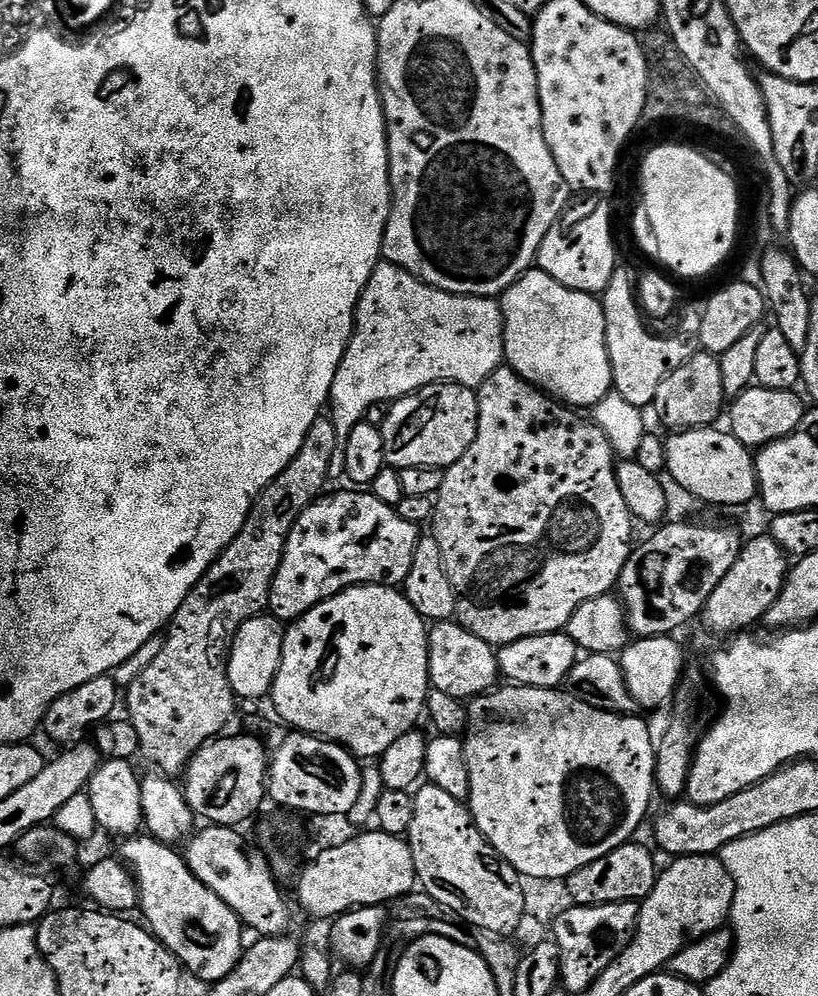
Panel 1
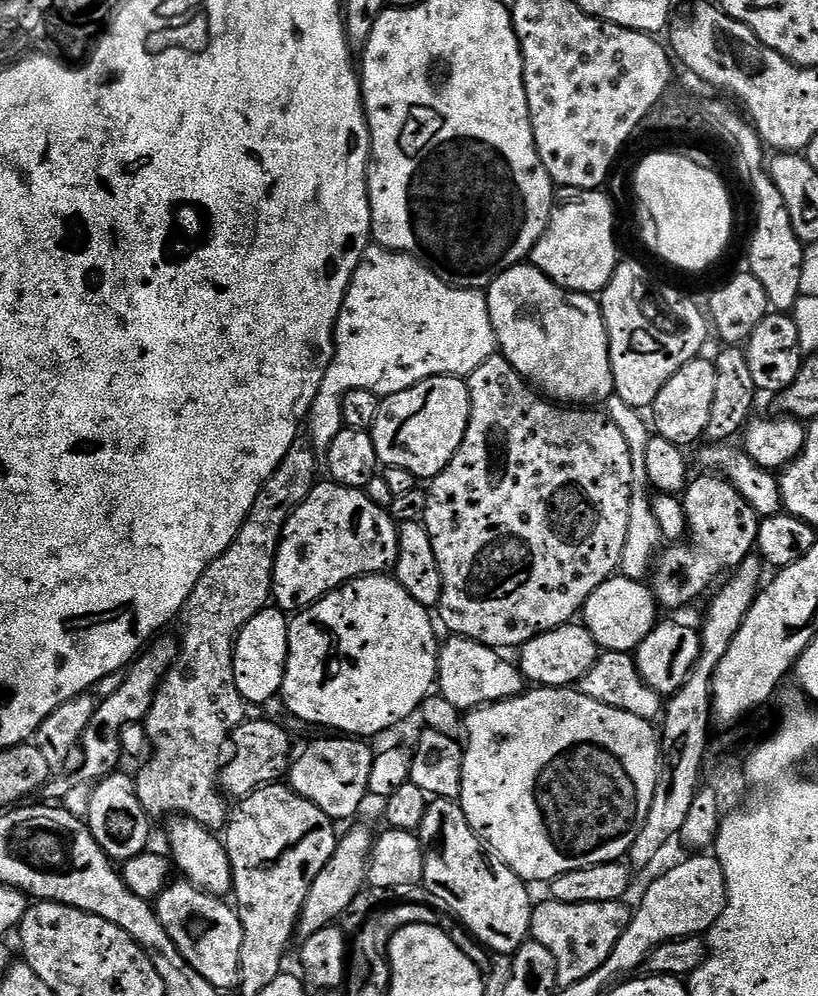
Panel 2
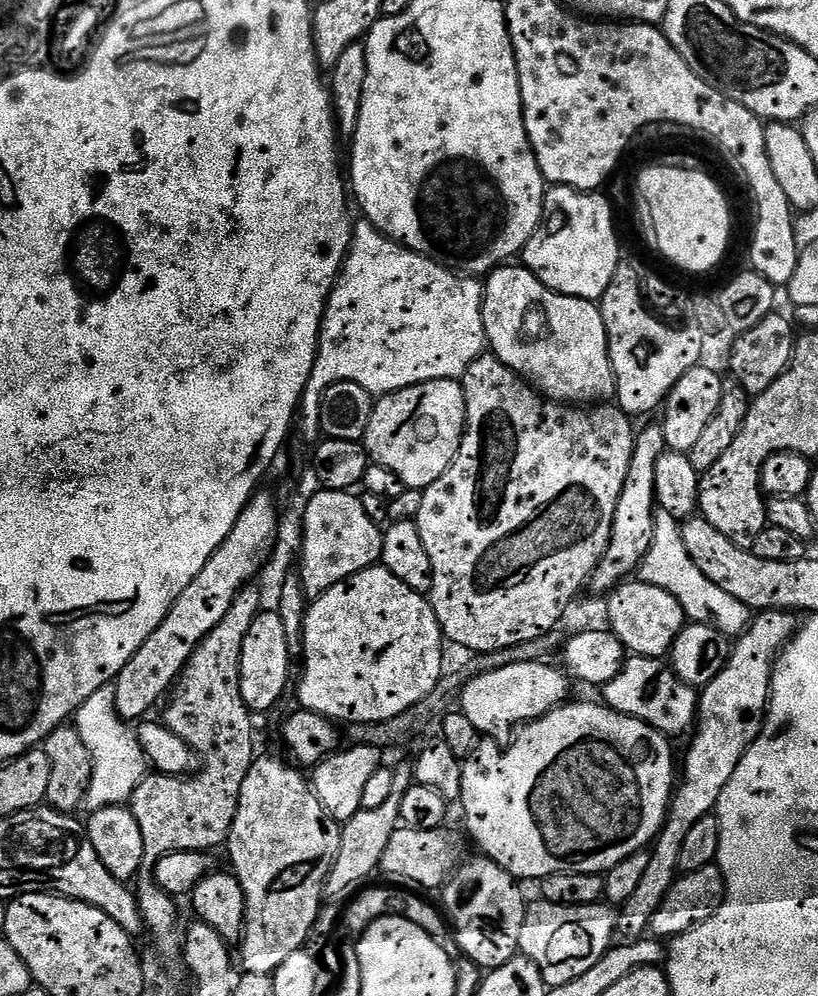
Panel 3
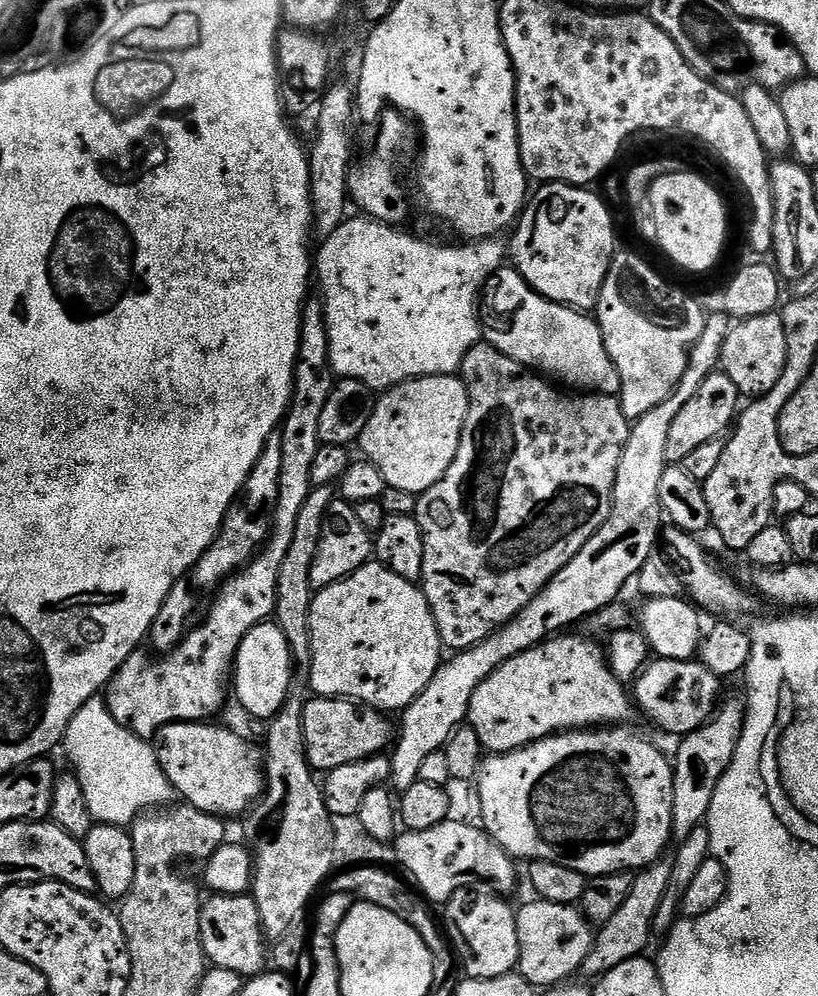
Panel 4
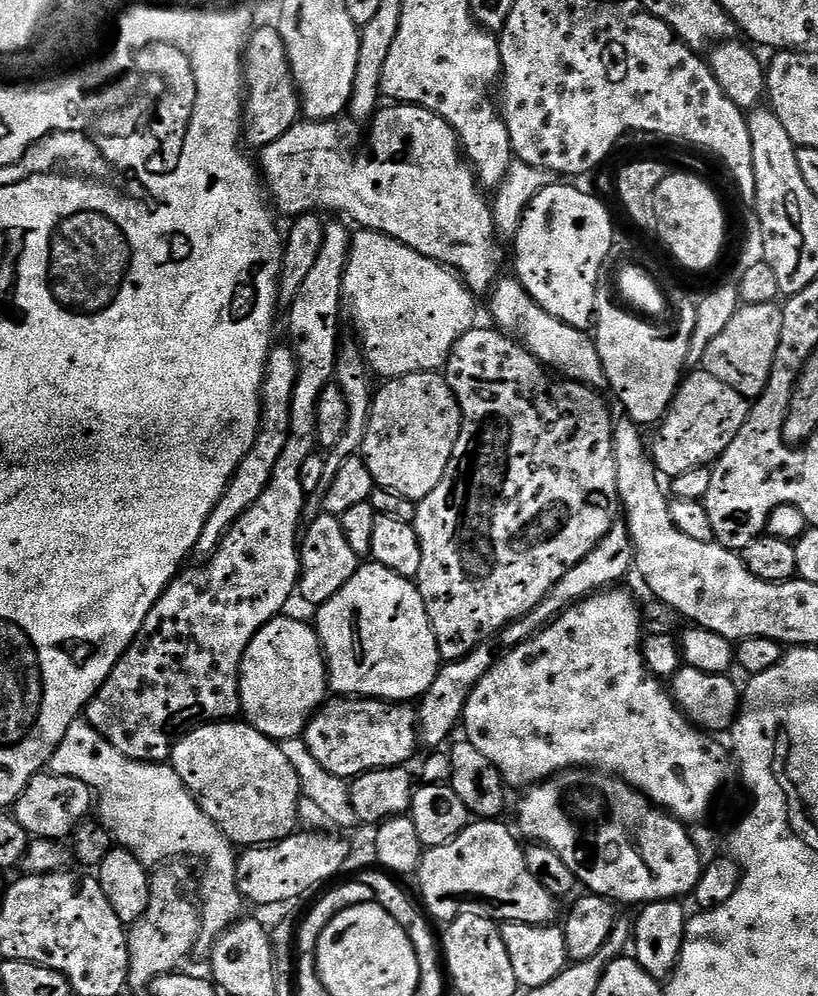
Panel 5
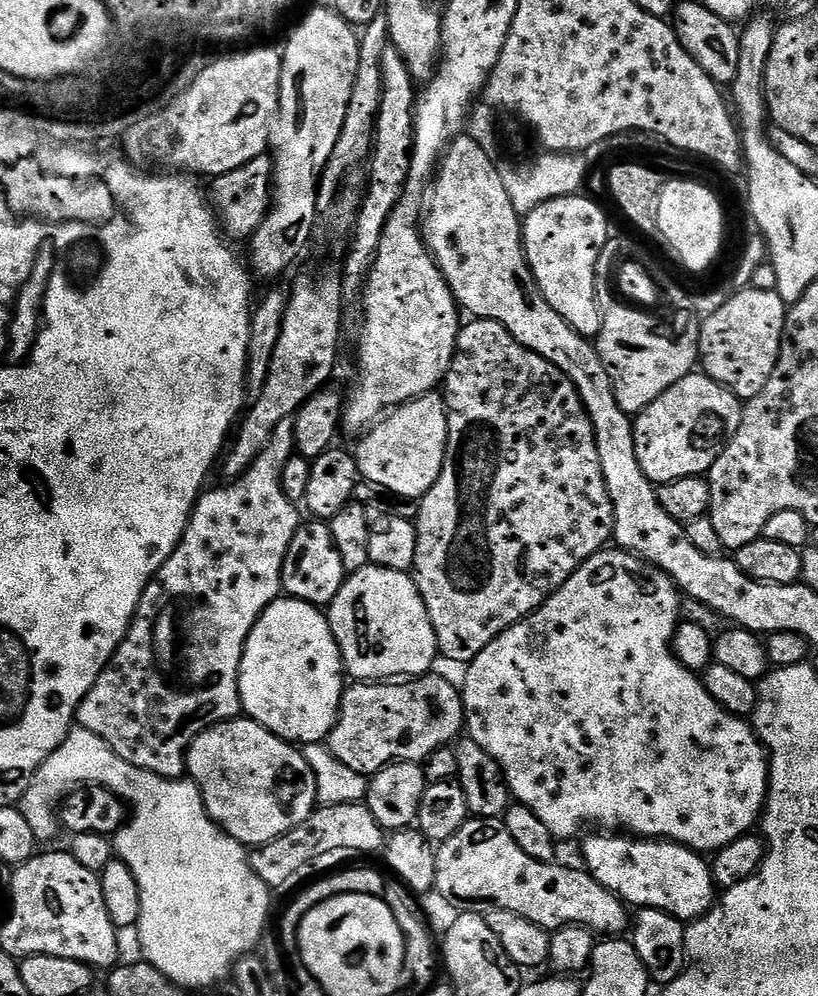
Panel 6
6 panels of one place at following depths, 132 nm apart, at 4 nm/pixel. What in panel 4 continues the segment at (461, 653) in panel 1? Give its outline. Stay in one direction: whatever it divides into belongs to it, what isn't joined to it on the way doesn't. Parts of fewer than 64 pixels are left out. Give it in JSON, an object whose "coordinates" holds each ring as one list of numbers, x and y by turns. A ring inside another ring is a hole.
{"coordinates":[[557,634,539,644,536,648,526,650,522,654,518,654,514,658,507,660,498,670,494,670,494,674,490,674,490,678,486,678,478,686,478,690,474,690,474,698,470,702,470,710,468,711,467,723,478,734,481,744,489,753,499,754,501,752,513,752,516,748,525,748,527,744,536,744,540,740,545,740,548,736,555,736,561,732,571,732,573,730,587,730,590,728,599,728,601,726,620,726,628,720,634,713,634,700,630,695,629,689,621,684,618,678,614,678,614,674,610,670,606,659,606,652,603,647,600,648,592,640,587,640,584,636,568,636,572,634]]}

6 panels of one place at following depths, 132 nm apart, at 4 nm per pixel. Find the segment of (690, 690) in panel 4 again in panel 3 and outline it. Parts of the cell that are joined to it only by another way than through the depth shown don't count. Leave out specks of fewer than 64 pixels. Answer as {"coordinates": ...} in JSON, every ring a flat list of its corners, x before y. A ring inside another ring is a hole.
{"coordinates":[[629,655,624,661,622,670,618,670,618,674,609,684,603,685,602,692,604,692,602,700,607,707,613,708,615,712,621,712,646,722,654,730,663,732,669,738,675,738,679,732,684,732,687,728,689,731,698,719,697,689,693,688,691,684,682,682,682,678,678,678,663,659,655,656]]}

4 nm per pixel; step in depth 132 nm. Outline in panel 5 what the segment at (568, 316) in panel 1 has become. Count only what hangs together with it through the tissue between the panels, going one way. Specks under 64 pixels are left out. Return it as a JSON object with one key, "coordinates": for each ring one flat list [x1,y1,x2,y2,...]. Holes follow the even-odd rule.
{"coordinates":[[501,279,493,287,490,299,492,316,496,319,495,327,523,344,541,364,563,374,567,379,577,380,580,384,600,386,605,383,602,358,596,349,595,339,588,332,566,326,566,322,558,322,558,318,546,314,546,310,542,310,542,306,538,306,534,298,530,298,519,280]]}

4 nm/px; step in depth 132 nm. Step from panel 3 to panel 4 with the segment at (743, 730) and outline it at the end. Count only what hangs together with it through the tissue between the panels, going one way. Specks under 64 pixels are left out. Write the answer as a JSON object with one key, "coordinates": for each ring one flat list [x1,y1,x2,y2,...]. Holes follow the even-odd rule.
{"coordinates":[[736,696,726,700,713,711,712,719,679,741,680,749,674,755,672,769,673,841,690,838,690,830,701,827,707,821,710,802,714,802,714,790,736,753,736,743,744,729,746,704,741,697,740,700],[661,858,649,868,635,873,630,894,626,894,626,902,622,902,622,906,618,906,618,914,614,914,614,918,610,918,610,922,603,924,595,933,592,949,582,969,583,975,599,978,605,972,614,970,614,966,635,956,645,955,644,947,647,946,648,939,654,936,658,906,662,906,662,898,666,894,671,877,672,861,668,858]]}

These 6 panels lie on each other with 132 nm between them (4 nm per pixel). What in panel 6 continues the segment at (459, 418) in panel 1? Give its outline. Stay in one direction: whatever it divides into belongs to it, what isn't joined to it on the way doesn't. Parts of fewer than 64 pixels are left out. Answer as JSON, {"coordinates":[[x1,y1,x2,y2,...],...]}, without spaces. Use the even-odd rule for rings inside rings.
{"coordinates":[[440,394,420,396,393,408,379,422,371,425,368,437,354,448,356,465,365,481,377,484,396,496,401,496,404,502,419,501,436,485,444,469,444,460,448,456,448,406,445,397]]}

